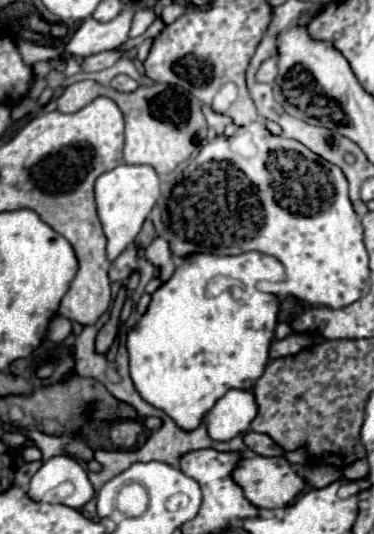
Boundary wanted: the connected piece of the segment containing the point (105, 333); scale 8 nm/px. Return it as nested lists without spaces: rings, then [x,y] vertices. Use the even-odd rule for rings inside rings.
[[[123,284],[111,306],[108,322],[100,328],[100,332],[98,332],[98,336],[96,336],[96,354],[104,354],[104,352],[110,348],[110,344],[114,342],[114,336],[116,336],[116,330],[118,330],[120,313],[125,300],[126,287],[125,284]]]

